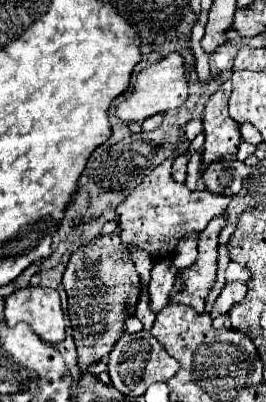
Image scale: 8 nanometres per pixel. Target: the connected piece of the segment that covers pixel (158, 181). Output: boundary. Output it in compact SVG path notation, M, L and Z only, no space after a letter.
M195 117L181 129L179 149L169 159L165 159L159 167L155 167L151 175L147 175L143 183L129 193L129 199L125 199L121 207L117 207L117 215L119 215L117 221L121 227L121 239L125 247L129 247L129 243L135 243L139 249L151 253L153 259L157 261L169 259L181 239L199 235L213 217L219 217L227 209L231 201L229 195L217 195L211 191L189 191L185 185L175 183L171 179L171 165L175 157L187 151L187 147L199 133L203 133L203 121L201 117Z

